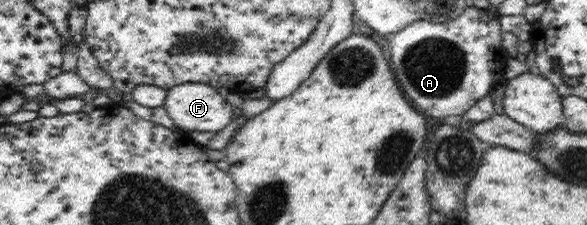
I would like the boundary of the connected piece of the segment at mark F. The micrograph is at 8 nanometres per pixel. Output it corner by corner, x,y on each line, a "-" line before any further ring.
181,83
170,88
165,88
167,95
163,107
172,119
176,129
185,133
191,131
211,131
215,134
227,127
233,117
233,106
217,92
217,88
206,83

